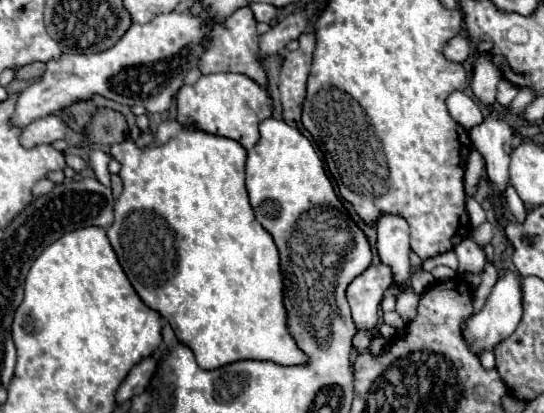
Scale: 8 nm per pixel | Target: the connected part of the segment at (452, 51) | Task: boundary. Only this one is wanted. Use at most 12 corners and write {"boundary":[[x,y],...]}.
{"boundary":[[456,35],[444,47],[444,57],[466,63],[470,57],[468,39]]}

